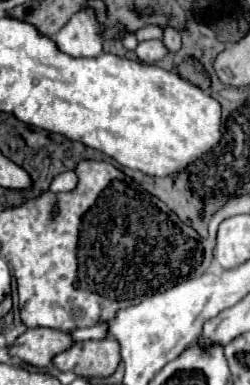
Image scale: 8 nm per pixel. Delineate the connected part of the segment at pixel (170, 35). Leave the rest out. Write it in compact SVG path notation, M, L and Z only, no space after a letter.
M165 27L163 31L163 43L169 51L177 51L181 47L181 33L179 29L173 29L173 27Z

